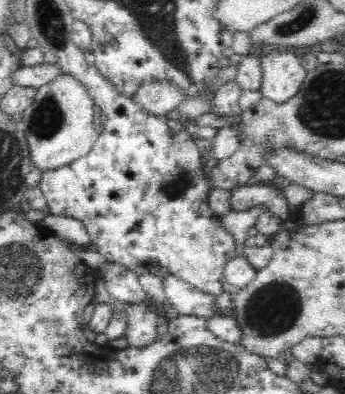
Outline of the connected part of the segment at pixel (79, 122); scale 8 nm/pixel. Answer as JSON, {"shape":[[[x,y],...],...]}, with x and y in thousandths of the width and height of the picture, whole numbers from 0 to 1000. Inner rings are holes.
{"shape":[[[177,188],[104,228],[93,266],[67,282],[49,315],[72,338],[90,383],[90,411],[113,434],[162,429],[249,393],[287,350],[272,320],[275,256],[243,213],[200,188]]]}

